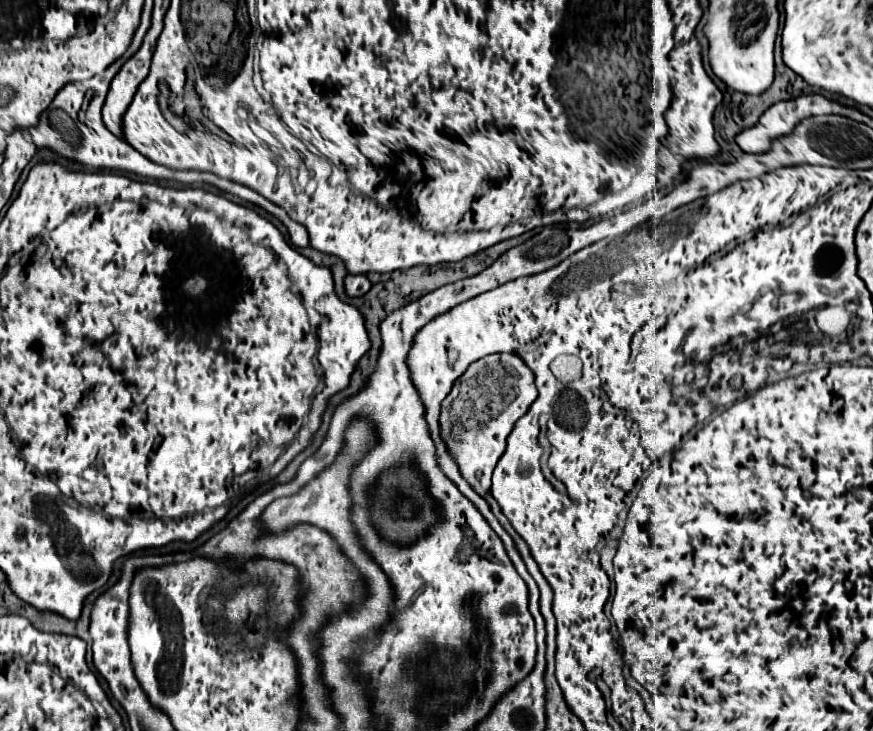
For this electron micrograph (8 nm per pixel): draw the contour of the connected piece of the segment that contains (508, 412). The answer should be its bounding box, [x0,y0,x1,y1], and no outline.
[440,353,556,637]

